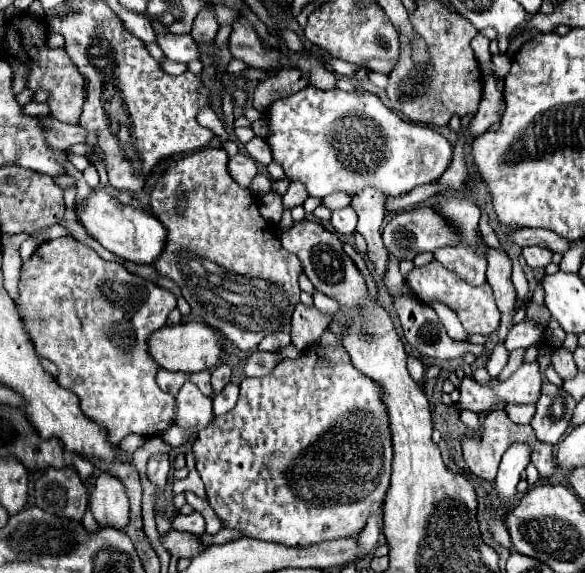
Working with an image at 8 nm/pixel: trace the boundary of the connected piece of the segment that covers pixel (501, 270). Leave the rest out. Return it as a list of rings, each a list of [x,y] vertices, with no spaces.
[[[487,249],[487,283],[493,287],[497,307],[501,311],[499,341],[505,341],[515,309],[515,287],[511,283],[511,257],[505,249]]]

